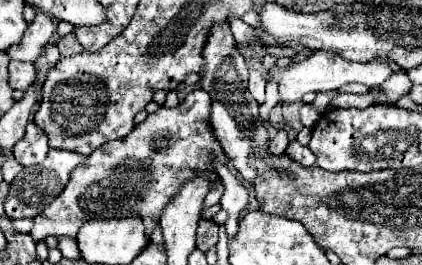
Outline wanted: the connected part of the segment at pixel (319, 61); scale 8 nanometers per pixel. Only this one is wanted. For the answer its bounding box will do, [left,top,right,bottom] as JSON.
[268,50,404,104]

